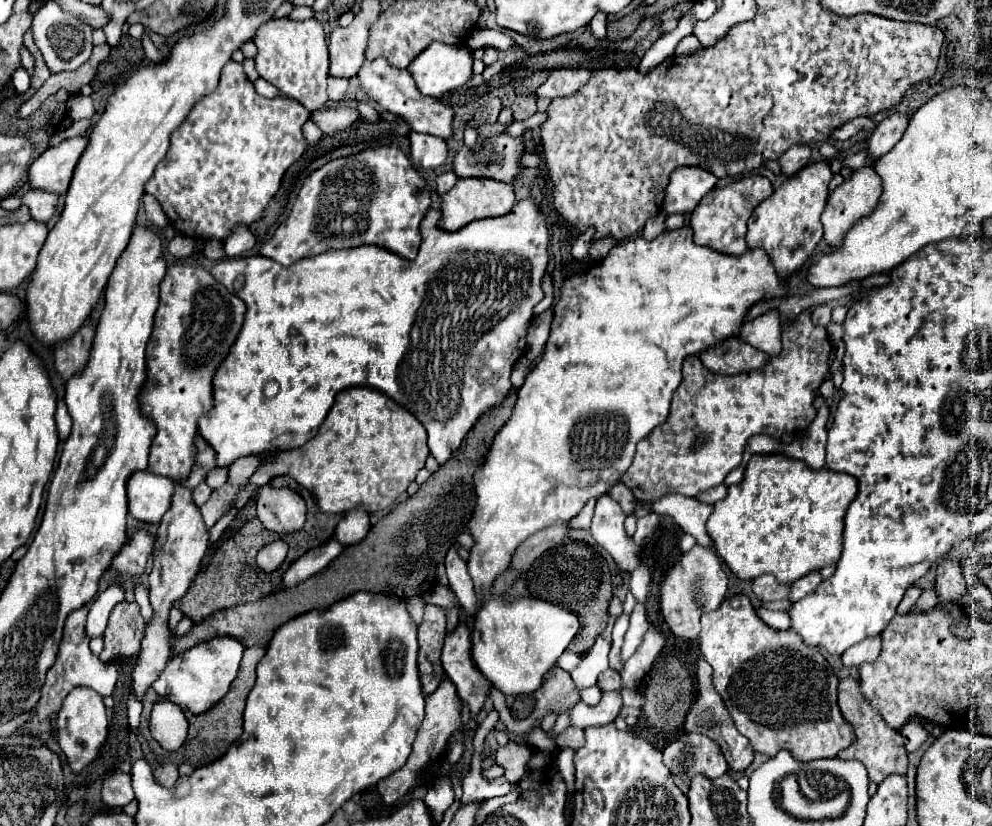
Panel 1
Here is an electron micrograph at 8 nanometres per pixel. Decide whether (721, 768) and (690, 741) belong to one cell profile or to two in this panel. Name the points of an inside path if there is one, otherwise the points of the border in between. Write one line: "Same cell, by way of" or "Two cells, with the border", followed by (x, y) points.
Same cell, by way of (707, 767), (694, 749)

